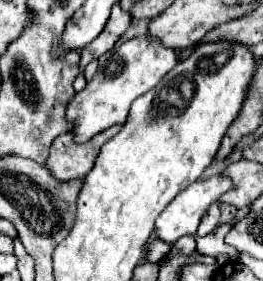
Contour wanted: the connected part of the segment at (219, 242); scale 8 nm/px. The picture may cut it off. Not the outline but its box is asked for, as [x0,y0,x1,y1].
[193,222,238,262]

